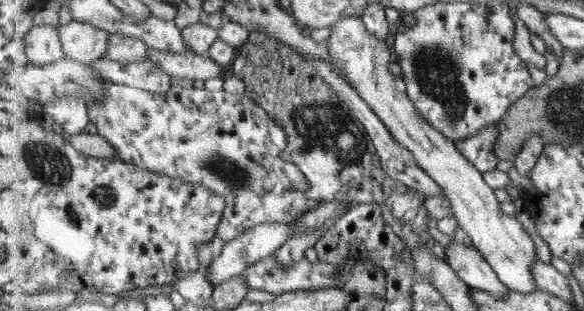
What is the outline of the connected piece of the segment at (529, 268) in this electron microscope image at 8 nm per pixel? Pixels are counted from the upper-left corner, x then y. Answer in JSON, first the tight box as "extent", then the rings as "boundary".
{"extent":[328,16,540,295],"boundary":[[[359,16],[339,21],[333,25],[328,38],[333,63],[347,74],[358,94],[382,119],[392,136],[415,156],[426,174],[432,176],[443,188],[458,228],[470,237],[473,246],[492,266],[500,281],[515,293],[531,295],[540,292],[534,274],[534,264],[538,259],[534,240],[530,238],[530,234],[522,228],[516,217],[510,218],[508,214],[502,212],[500,202],[494,195],[495,188],[487,183],[484,173],[459,151],[454,141],[447,139],[443,132],[420,114],[404,86],[390,72],[390,60],[393,60],[393,57],[392,50],[386,46],[386,41],[372,36],[364,20]]]}

